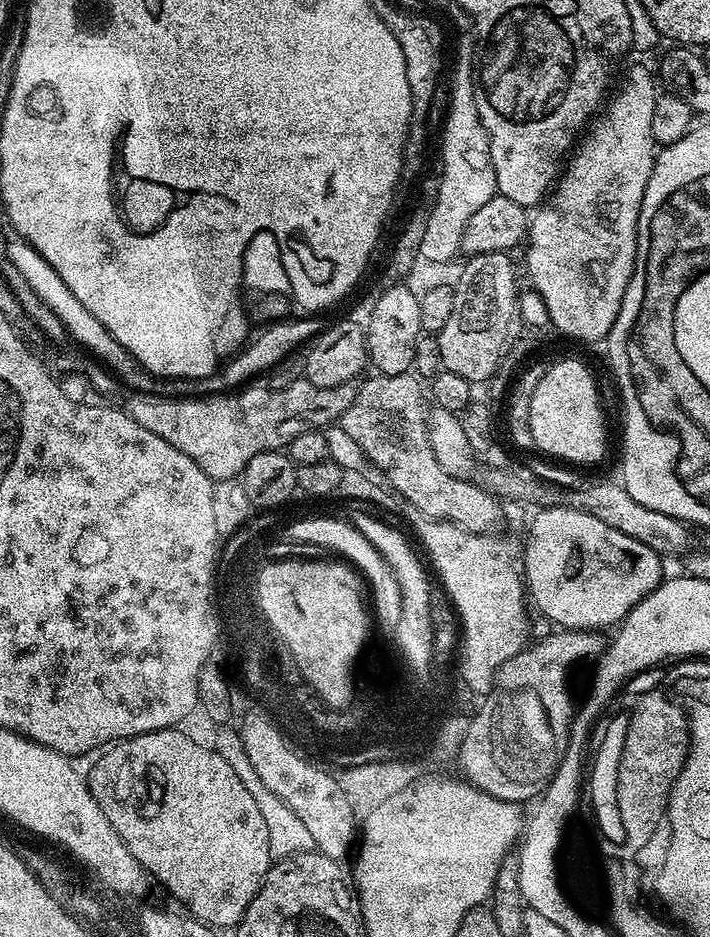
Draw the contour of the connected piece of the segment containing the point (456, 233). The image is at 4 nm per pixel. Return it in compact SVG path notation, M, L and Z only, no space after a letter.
M466 74L456 75L456 79L455 95L451 96L452 115L448 121L447 136L439 143L442 150L440 160L448 163L447 176L439 178L438 186L434 188L434 193L440 198L439 207L436 208L424 237L426 254L433 254L440 266L447 265L448 260L461 255L460 243L464 237L466 222L470 222L470 217L480 207L486 206L492 196L497 195L488 131L482 126L482 120L476 120L477 107L472 105L471 85L465 83Z

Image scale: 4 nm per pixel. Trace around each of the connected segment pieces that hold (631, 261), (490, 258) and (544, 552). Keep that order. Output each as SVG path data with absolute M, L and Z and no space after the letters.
M640 64L634 65L625 74L624 81L620 84L620 89L611 97L612 112L608 112L608 116L604 116L604 120L600 120L600 124L596 124L596 132L590 132L592 140L588 140L588 144L584 144L584 152L580 152L580 156L576 156L576 164L570 164L572 165L572 172L567 172L568 180L557 179L550 195L530 216L530 223L526 233L526 248L528 244L528 276L532 279L531 287L538 294L542 294L542 302L546 302L548 317L552 319L553 326L556 327L562 337L572 342L578 342L576 340L603 341L604 337L608 335L610 326L614 326L614 318L618 318L618 306L622 306L622 294L626 294L626 286L630 282L632 275L634 275L634 266L637 258L636 245L642 231L641 220L642 209L644 208L644 195L646 194L646 182L650 182L650 170L654 166L658 151L658 145L652 133L654 106L658 99L658 91L656 92L658 80L653 73L652 76Z
M508 252L473 256L461 270L460 277L454 280L454 310L446 326L438 333L438 339L442 362L447 363L448 371L462 374L462 378L467 380L488 379L492 364L496 364L500 340L506 338L508 312L512 312L512 303L518 297L516 268L510 257Z
M549 505L538 511L530 526L524 550L522 548L524 580L535 609L537 606L557 627L569 631L602 630L605 625L613 627L642 598L663 583L663 559L644 543L577 508Z

